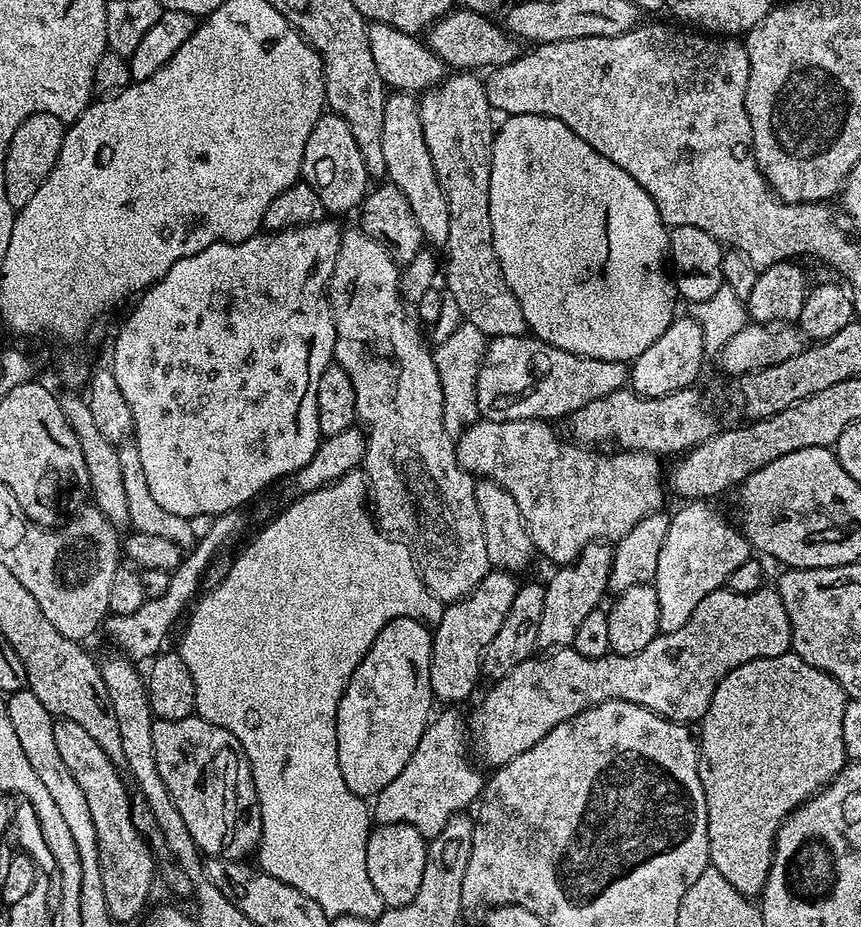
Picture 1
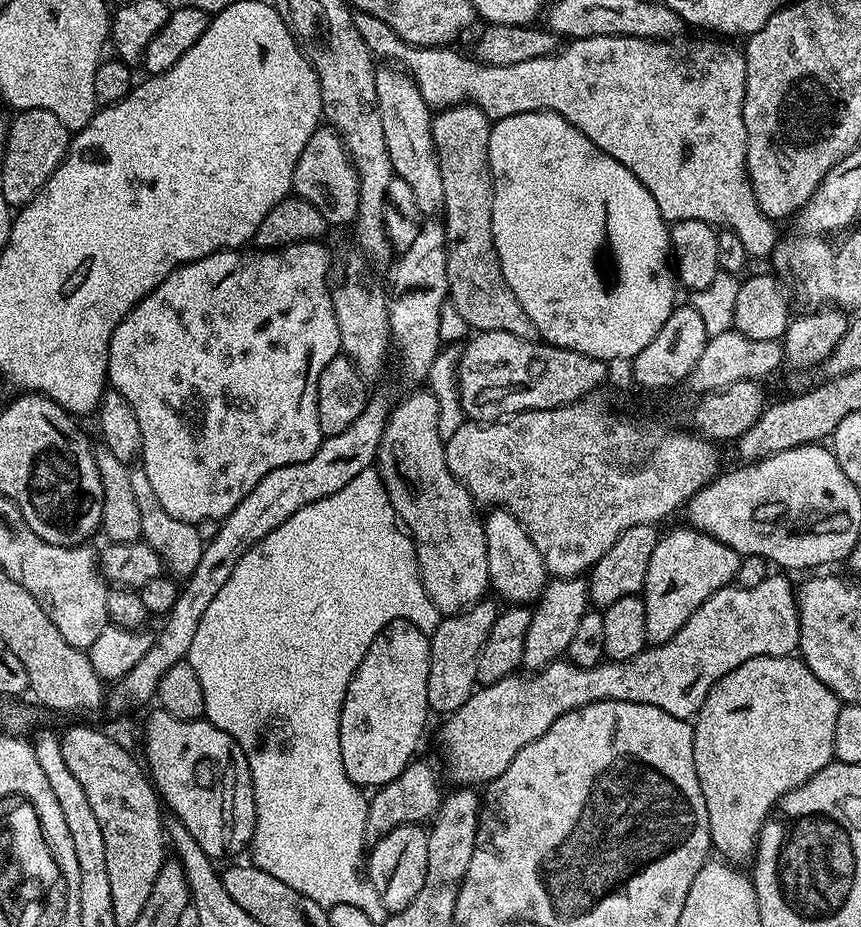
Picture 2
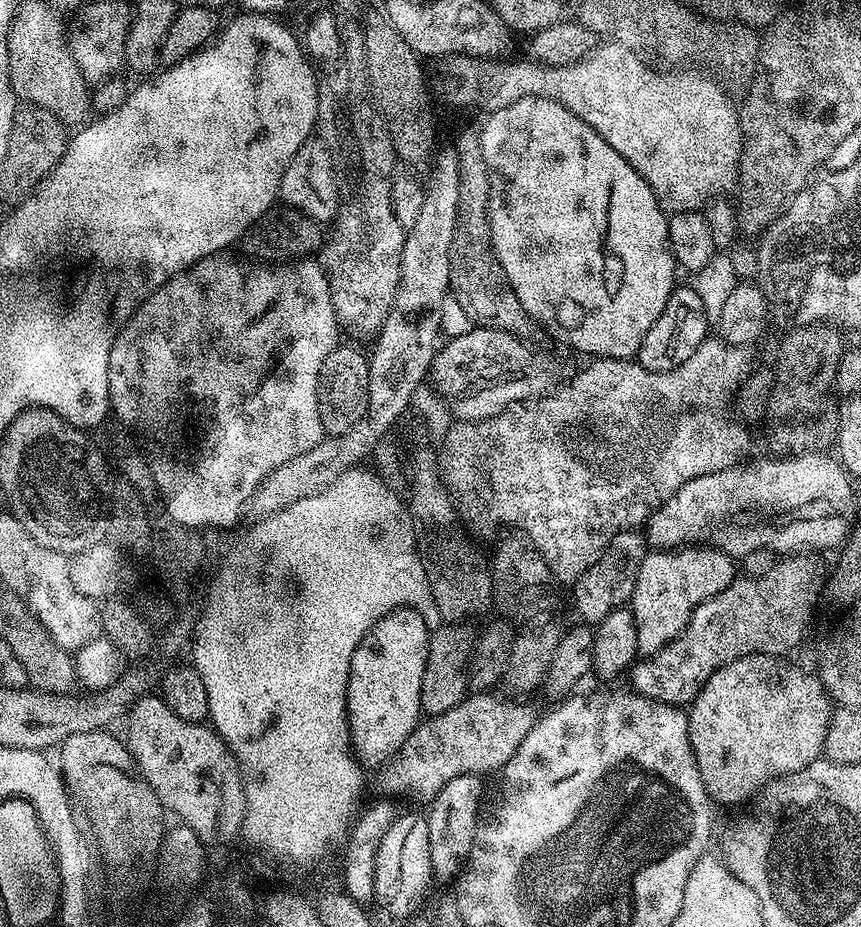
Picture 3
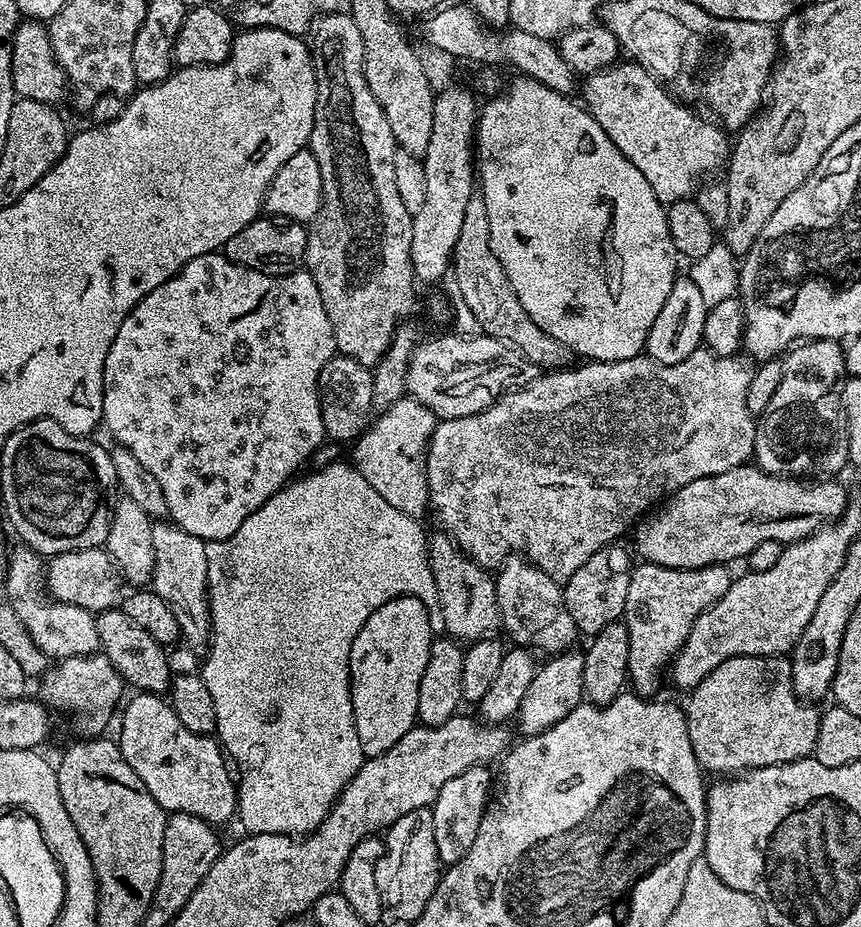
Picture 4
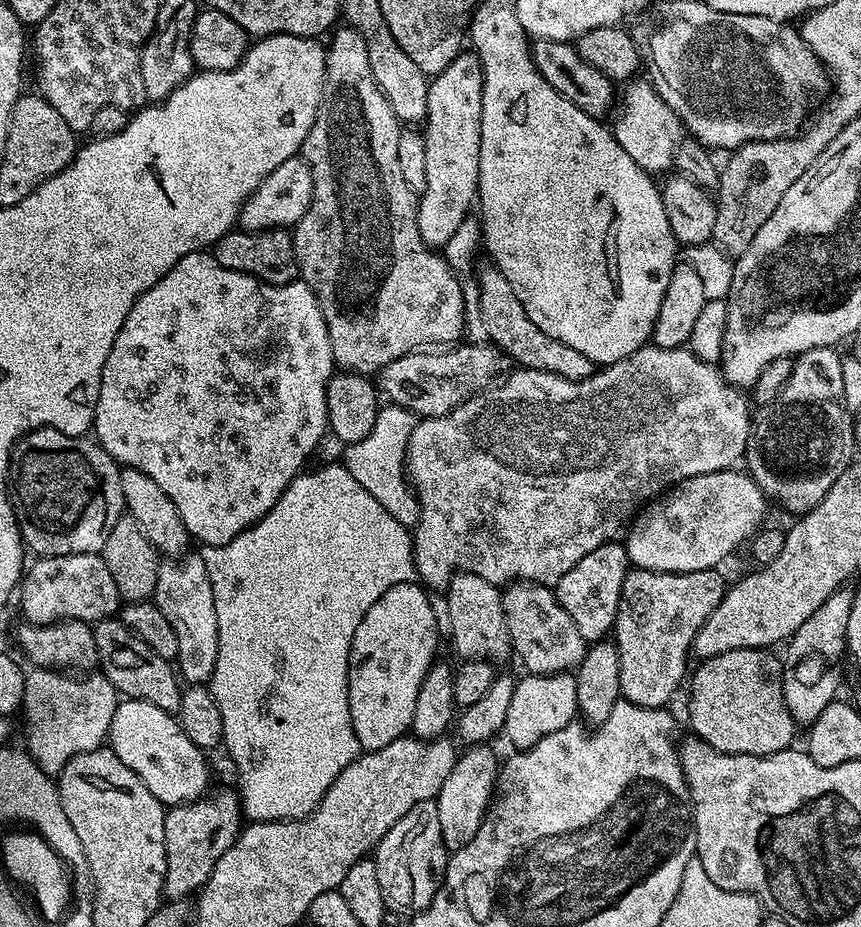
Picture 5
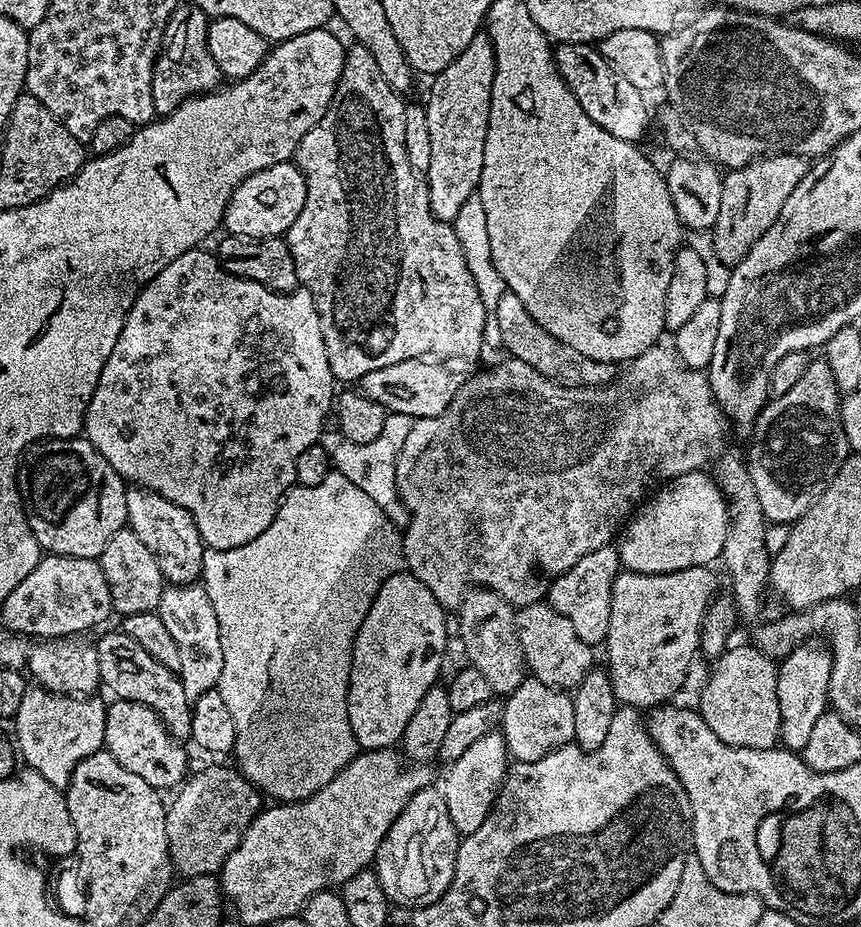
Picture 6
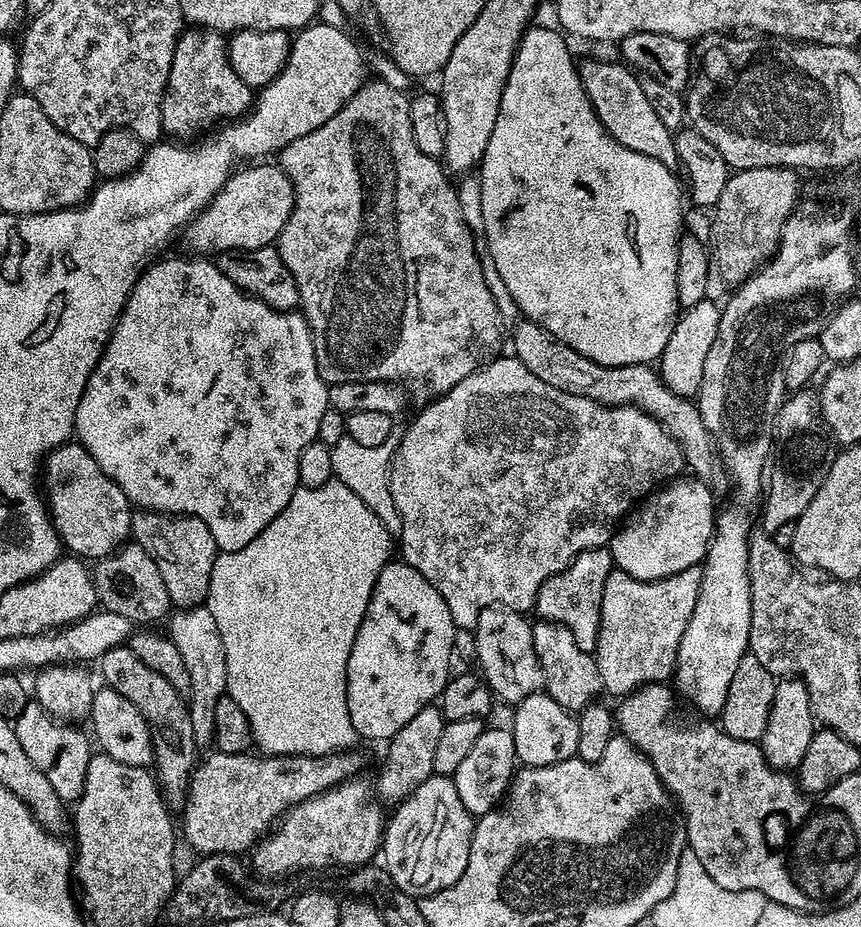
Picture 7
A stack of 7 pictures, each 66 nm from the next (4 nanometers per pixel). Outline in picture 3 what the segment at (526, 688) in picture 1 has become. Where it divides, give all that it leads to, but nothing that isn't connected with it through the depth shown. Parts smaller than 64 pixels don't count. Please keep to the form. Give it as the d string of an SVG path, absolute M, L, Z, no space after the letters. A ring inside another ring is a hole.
M780 558L774 570L762 578L737 578L722 594L709 600L703 600L694 610L690 622L684 627L684 633L671 640L660 652L650 658L637 659L630 669L632 676L631 691L639 696L657 700L663 704L677 706L691 705L696 696L710 678L722 666L750 654L787 657L791 648L796 648L804 640L804 631L812 620L812 611L816 608L816 595L822 592L822 576L816 573L816 564L812 558ZM491 691L476 692L464 697L464 701L450 710L446 710L441 716L428 716L421 719L416 725L404 748L398 755L392 757L375 773L376 784L381 788L383 795L388 798L396 796L413 796L416 800L432 802L451 779L459 775L470 775L484 778L487 772L499 773L500 769L510 762L514 750L522 746L522 740L530 734L530 730L536 724L538 712L520 698L507 698L492 696Z

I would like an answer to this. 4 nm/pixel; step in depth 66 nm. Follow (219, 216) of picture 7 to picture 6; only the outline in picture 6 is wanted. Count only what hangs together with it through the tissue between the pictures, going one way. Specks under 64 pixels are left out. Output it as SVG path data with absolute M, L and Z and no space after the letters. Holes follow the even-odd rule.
M285 162L266 166L266 170L258 170L256 174L250 174L234 190L230 202L224 211L222 228L229 236L244 236L248 240L264 240L267 236L283 237L294 226L294 218L302 214L302 206L306 206L306 182L295 163Z

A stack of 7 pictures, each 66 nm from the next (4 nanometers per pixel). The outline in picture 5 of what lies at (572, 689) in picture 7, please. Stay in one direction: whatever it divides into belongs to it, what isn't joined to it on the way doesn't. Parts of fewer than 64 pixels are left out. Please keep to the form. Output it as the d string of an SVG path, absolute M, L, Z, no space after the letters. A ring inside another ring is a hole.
M513 582L503 589L502 610L506 614L506 630L510 634L510 642L515 659L524 663L523 671L534 676L557 676L560 672L571 673L580 667L582 658L588 652L589 641L578 634L578 626L574 626L574 618L562 610L555 591L547 584L530 584Z

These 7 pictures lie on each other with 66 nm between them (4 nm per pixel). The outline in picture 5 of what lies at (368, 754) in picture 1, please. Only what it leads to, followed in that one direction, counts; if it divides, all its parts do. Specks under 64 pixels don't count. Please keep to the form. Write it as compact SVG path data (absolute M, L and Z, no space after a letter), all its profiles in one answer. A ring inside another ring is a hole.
M419 583L390 586L390 590L366 610L366 618L362 618L358 630L354 630L348 659L350 718L363 751L390 746L390 742L411 729L418 686L422 686L422 678L432 669L440 643L442 637L434 618L432 596Z

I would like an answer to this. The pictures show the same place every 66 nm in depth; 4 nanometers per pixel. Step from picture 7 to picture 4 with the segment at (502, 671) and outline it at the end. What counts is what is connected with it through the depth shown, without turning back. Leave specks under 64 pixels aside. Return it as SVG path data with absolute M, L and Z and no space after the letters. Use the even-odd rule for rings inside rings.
M447 534L433 535L428 545L428 559L432 566L432 573L440 591L442 602L442 618L446 618L446 633L457 642L471 642L473 640L491 640L501 631L500 611L498 610L498 594L493 573L480 564L475 564L470 557L460 551L456 541Z

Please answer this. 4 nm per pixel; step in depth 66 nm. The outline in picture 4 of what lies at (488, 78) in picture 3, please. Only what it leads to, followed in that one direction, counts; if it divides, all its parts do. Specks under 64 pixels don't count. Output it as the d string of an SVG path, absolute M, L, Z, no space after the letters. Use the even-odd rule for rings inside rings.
M617 62L611 68L604 68L600 72L593 72L587 77L584 84L583 107L606 130L610 142L626 154L638 170L642 170L642 178L650 182L650 190L659 198L660 203L667 206L679 200L689 199L693 195L696 183L707 172L716 172L725 167L730 155L730 136L725 129L711 119L703 120L699 111L693 110L689 105L679 101L647 68L635 62Z

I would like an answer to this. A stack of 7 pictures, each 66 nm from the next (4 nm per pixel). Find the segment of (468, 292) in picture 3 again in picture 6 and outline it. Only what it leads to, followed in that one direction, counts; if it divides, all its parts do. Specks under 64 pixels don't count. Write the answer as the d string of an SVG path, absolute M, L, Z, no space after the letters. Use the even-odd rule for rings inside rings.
M504 291L498 298L494 309L494 324L501 330L502 348L511 359L526 362L533 370L538 370L542 378L567 388L605 388L613 383L618 376L618 368L613 361L586 358L586 354L574 350L574 346L566 346L566 342L558 342L554 334L542 330L534 318L528 316L526 306L522 306L522 298L510 291ZM617 368L617 372L616 372Z

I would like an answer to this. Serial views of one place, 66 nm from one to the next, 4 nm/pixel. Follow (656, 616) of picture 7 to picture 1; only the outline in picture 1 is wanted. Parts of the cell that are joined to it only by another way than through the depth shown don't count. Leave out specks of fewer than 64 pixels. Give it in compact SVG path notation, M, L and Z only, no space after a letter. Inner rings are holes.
M688 502L671 513L666 542L658 550L658 570L654 587L658 594L660 632L673 632L698 610L698 602L727 585L730 574L753 555L754 549L735 523L727 524L724 516L708 502Z

